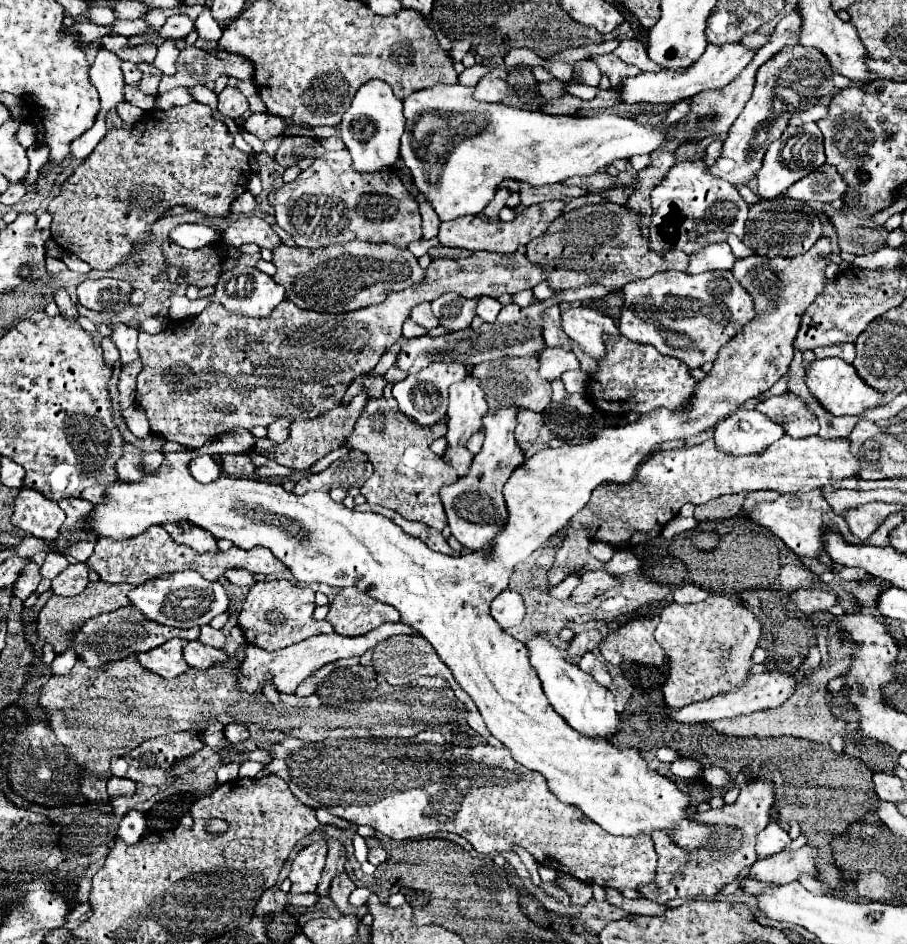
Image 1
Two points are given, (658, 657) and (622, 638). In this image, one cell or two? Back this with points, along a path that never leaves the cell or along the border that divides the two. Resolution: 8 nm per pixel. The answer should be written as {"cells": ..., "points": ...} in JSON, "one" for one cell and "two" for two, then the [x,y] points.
{"cells":"one","points":[[640,650]]}

